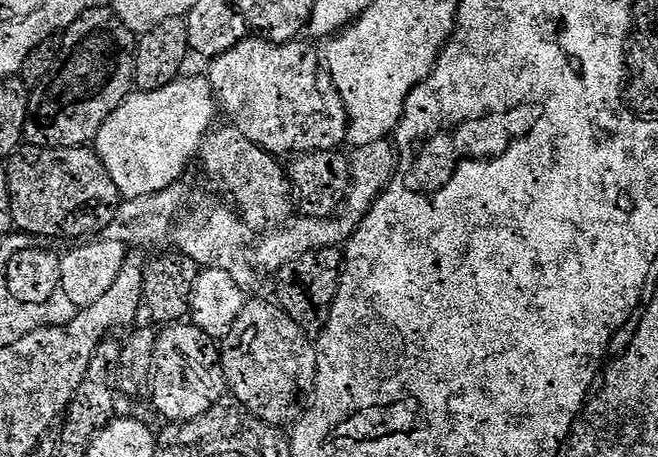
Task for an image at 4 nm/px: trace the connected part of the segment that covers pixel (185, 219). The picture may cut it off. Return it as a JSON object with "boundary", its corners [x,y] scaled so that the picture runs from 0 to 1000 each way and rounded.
{"boundary":[[[269,398],[240,425],[187,440],[176,460],[173,486],[152,510],[153,523],[190,538],[234,538],[261,527],[271,505],[266,545],[272,554],[289,562],[305,589],[340,591],[372,643],[394,641],[389,637],[395,630],[397,606],[384,565],[388,501],[348,453],[293,468],[289,420],[278,403]]]}

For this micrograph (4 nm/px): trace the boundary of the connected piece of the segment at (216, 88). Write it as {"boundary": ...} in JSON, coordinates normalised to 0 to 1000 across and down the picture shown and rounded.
{"boundary":[[[378,83],[362,92],[356,109],[343,109],[343,118],[328,125],[315,142],[313,173],[322,186],[322,201],[339,252],[342,245],[353,260],[348,263],[351,278],[419,346],[515,326],[517,313],[521,317],[529,302],[526,232],[498,160],[488,107],[456,94],[454,85],[438,96],[415,96],[412,88]]]}

